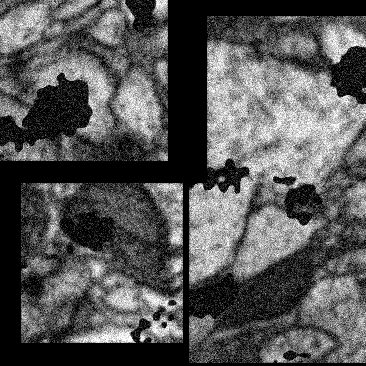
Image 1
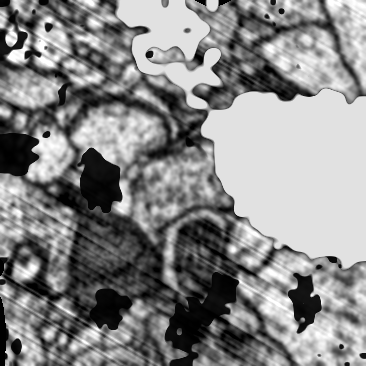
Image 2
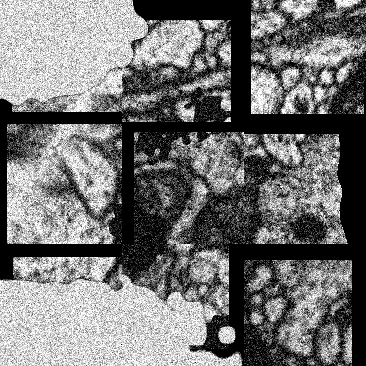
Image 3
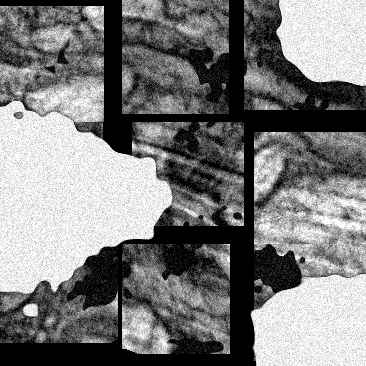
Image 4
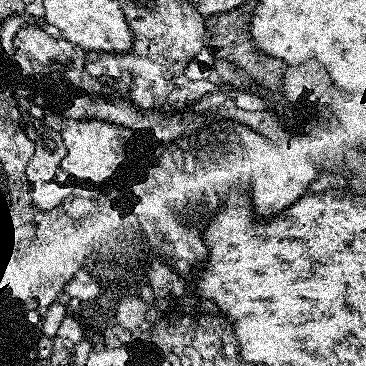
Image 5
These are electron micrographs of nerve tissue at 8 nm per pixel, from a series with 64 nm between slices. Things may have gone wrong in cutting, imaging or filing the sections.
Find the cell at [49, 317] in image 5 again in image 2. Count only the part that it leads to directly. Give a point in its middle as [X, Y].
[49, 333]

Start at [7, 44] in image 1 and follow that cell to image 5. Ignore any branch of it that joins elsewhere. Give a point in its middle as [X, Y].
[89, 18]

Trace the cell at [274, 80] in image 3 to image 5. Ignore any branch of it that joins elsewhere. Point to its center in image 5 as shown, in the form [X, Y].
[96, 154]

